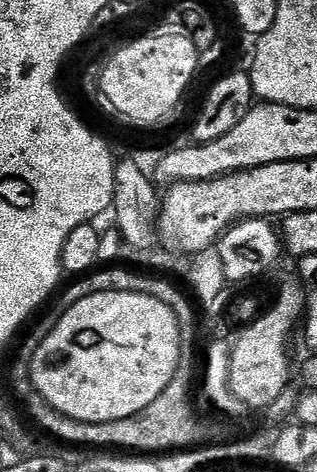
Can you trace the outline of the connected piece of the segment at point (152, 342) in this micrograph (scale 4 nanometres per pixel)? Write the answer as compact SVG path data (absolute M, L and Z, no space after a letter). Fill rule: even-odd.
M129 289L127 291L103 291L95 295L87 295L87 299L79 299L79 303L75 303L71 307L71 311L64 313L53 324L53 330L46 337L40 338L38 345L41 346L34 351L33 357L31 356L31 385L36 393L62 417L69 417L72 421L82 421L83 423L111 423L115 419L127 419L127 415L135 415L139 411L143 411L143 407L155 403L155 399L159 399L159 395L163 395L167 383L171 383L171 379L179 367L181 328L173 309L167 303L163 303L151 295L132 293Z

